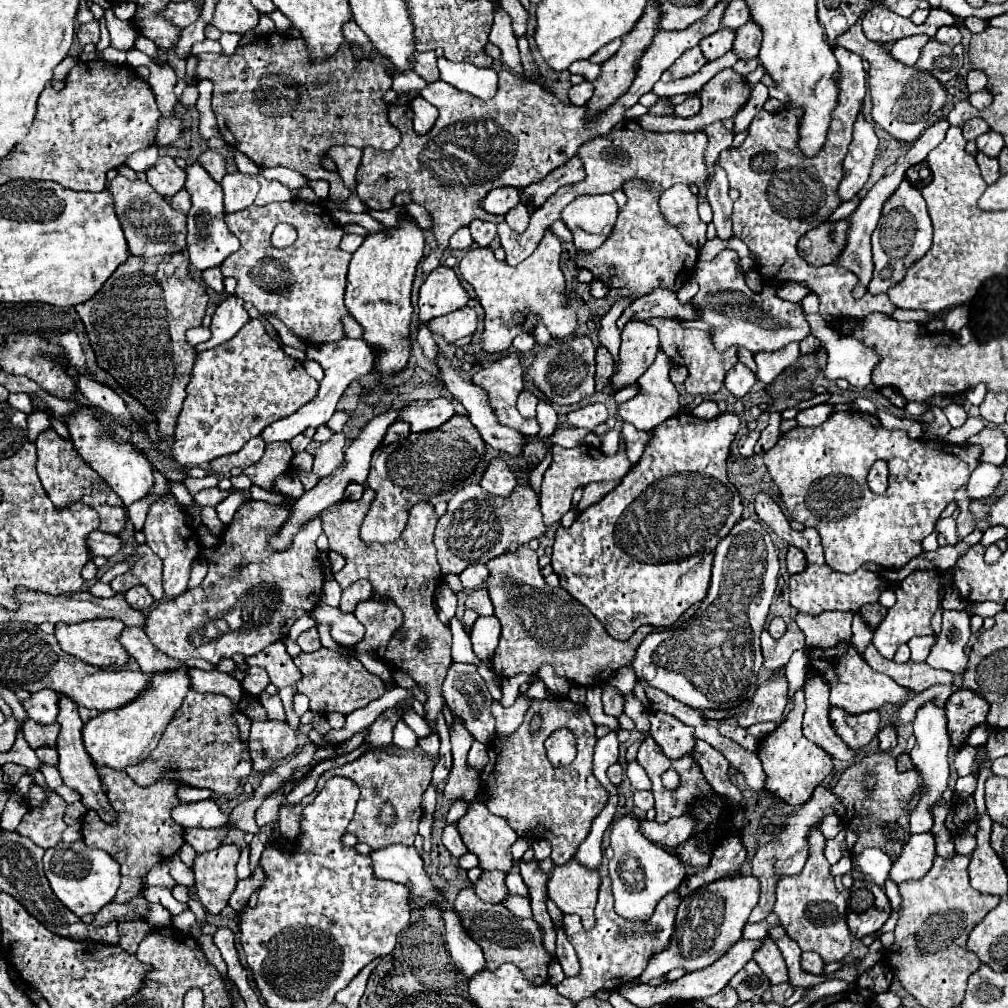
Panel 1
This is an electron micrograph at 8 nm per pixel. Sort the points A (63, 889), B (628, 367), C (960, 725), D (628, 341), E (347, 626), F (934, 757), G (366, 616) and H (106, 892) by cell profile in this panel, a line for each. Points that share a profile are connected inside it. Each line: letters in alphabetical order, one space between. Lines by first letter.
A H
B D
C
E
F
G

